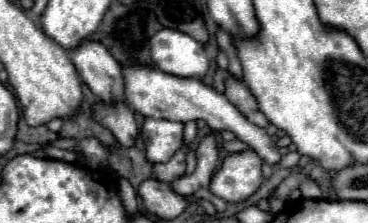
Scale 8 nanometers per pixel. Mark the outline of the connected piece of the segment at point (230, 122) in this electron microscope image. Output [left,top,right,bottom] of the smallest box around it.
[122,65,280,165]

